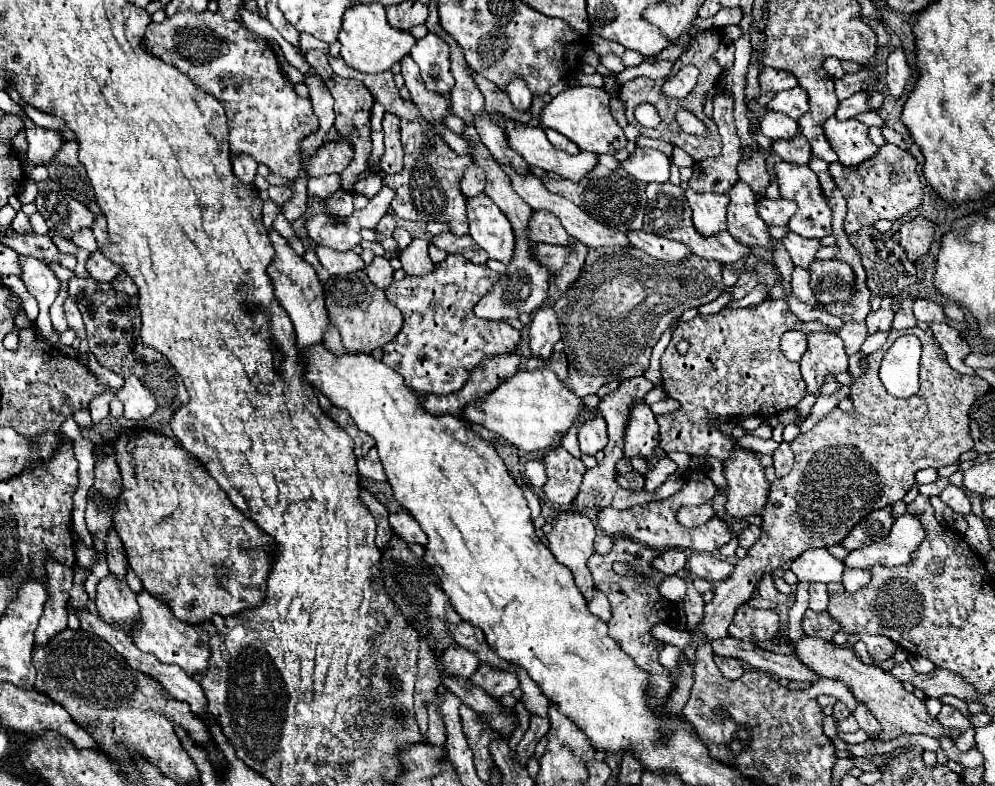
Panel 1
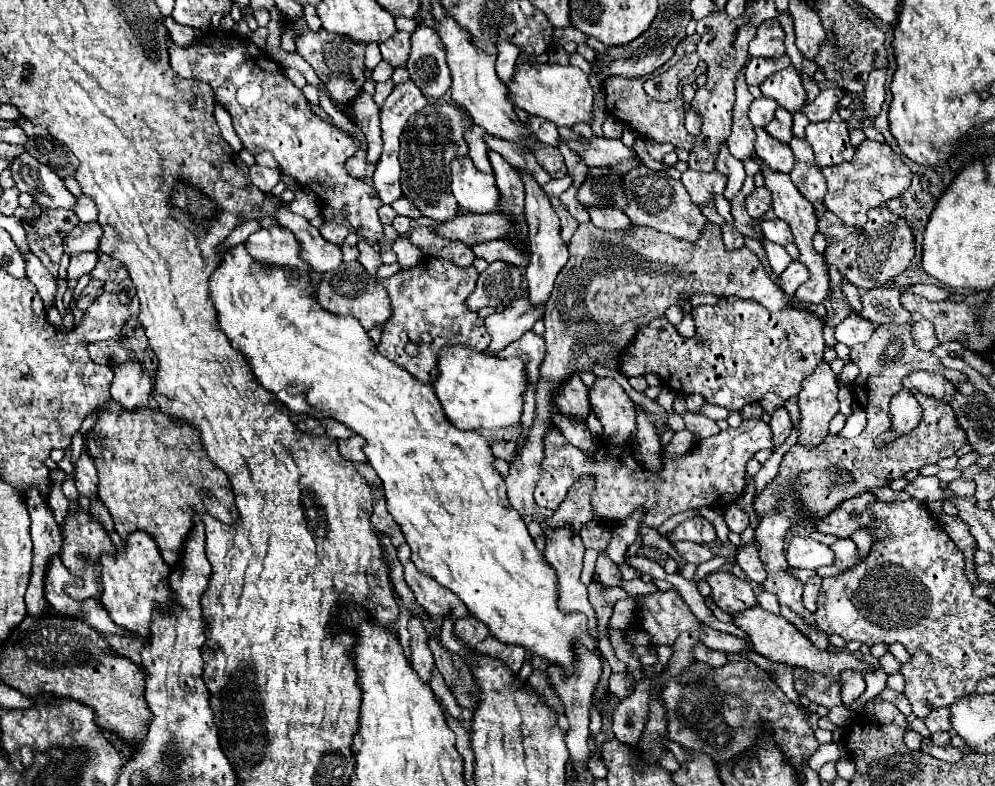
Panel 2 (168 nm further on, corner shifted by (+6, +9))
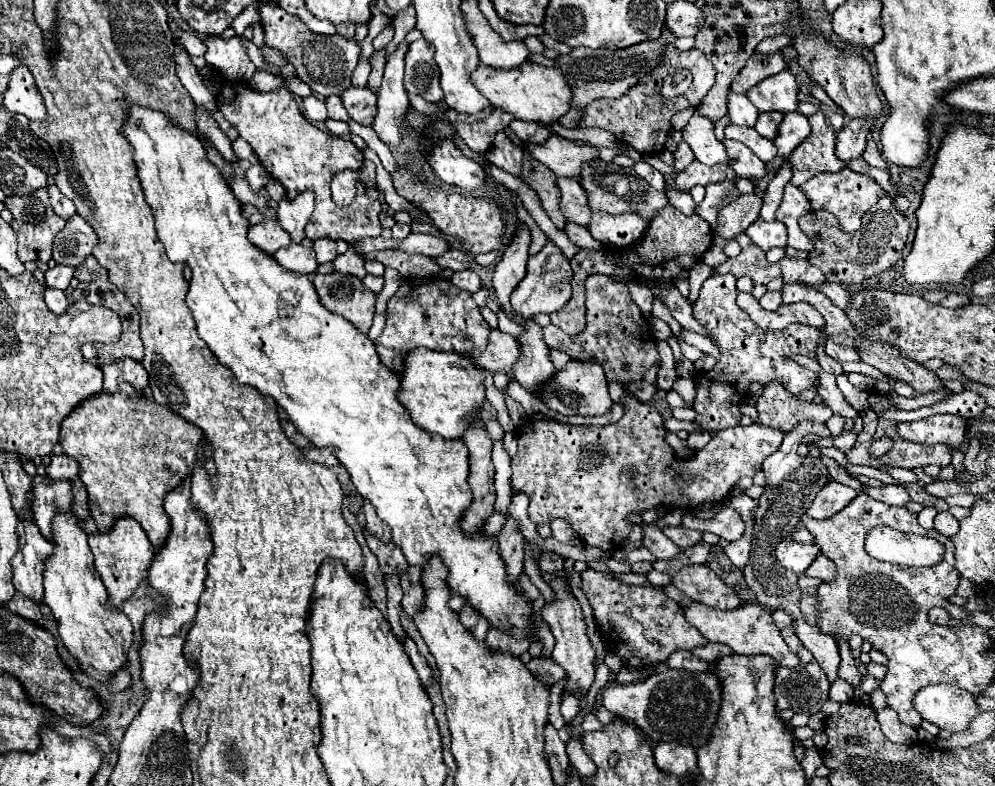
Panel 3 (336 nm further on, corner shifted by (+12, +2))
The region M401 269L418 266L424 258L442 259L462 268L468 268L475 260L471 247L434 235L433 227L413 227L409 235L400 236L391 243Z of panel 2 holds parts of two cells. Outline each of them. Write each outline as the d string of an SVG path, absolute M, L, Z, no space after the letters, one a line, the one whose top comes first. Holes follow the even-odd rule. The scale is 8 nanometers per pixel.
M413 227L408 235L414 244L427 258L442 259L462 268L468 268L475 260L471 247L459 242L442 239L434 235L433 227Z
M407 235L400 236L396 241L392 242L391 250L396 253L397 264L404 270L418 266L425 257L417 247L414 247L414 244L410 243Z

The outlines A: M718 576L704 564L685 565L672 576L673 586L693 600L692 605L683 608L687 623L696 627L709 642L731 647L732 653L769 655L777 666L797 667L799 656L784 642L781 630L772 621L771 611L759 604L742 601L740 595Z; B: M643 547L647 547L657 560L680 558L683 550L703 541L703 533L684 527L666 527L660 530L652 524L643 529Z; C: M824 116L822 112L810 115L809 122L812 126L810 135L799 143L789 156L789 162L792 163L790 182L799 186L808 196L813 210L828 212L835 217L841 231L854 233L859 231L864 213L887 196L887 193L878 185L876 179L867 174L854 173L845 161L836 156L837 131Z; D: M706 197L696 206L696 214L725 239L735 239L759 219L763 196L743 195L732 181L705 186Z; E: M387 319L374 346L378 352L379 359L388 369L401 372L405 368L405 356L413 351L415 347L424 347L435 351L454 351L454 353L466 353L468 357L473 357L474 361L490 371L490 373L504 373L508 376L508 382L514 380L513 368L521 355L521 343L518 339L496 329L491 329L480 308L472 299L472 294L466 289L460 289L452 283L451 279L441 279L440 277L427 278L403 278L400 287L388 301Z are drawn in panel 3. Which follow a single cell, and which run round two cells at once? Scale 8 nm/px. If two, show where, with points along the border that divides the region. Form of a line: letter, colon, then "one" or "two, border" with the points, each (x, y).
A: two, border (693, 602), (697, 601), (724, 610), (731, 610), (745, 602)
B: two, border (664, 531), (672, 540), (682, 550)
C: two, border (847, 166), (837, 171), (820, 172), (798, 185)
D: two, border (742, 195), (740, 194), (726, 204), (717, 213), (714, 231)
E: two, border (492, 329), (485, 348), (477, 351), (473, 356)

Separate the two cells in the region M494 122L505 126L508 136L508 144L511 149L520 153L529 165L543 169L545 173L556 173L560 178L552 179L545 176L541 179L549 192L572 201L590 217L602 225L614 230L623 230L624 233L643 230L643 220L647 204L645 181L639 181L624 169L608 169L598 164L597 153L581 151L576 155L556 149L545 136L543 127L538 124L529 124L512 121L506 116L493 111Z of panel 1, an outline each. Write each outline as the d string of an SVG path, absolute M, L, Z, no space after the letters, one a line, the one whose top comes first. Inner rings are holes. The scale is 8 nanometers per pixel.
M497 110L493 111L493 116L493 120L496 124L505 126L505 129L507 130L508 144L511 145L511 149L520 153L527 164L543 169L547 174L556 173L556 175L559 175L560 178L563 178L564 180L580 182L583 181L585 177L589 177L592 170L599 165L599 154L597 153L581 151L576 155L571 155L571 153L556 149L556 147L552 146L552 143L548 141L547 136L545 136L543 127L538 124L531 125L529 123L512 121L512 119L500 115Z
M597 165L589 177L583 181L573 182L563 178L552 179L545 176L541 179L549 192L572 201L590 217L602 225L614 230L623 230L624 233L643 230L643 220L647 204L645 181L639 181L624 169L608 169L604 165Z

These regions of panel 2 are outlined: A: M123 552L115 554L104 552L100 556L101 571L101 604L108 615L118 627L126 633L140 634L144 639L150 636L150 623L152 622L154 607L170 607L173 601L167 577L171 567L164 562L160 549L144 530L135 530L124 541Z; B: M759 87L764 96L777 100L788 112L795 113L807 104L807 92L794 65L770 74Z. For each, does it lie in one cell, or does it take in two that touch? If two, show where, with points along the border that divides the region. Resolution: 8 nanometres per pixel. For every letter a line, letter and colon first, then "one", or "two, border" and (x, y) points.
A: one
B: one

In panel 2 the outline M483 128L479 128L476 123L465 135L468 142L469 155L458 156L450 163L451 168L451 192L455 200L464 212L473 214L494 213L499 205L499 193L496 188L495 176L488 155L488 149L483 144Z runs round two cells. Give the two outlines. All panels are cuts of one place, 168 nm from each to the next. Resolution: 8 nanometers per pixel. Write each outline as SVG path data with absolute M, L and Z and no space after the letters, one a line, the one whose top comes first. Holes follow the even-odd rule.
M475 123L469 133L465 135L465 140L468 142L470 159L474 162L476 168L484 173L492 174L489 151L486 149L485 144L483 144L483 133L483 128L479 128Z
M469 155L454 158L450 168L451 192L464 212L482 215L497 211L499 193L493 173L478 170Z

